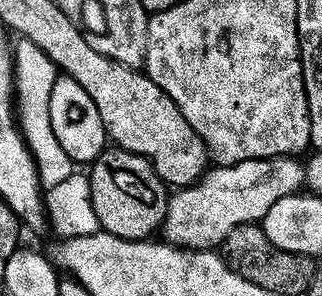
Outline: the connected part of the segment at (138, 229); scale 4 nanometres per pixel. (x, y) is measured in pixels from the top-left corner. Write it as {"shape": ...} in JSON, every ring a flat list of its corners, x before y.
{"shape":[[105,143,87,157,88,164,82,169,86,190,90,193,90,206,94,206,94,218,103,231,133,238,151,229,161,211,162,184,156,175,130,150]]}

